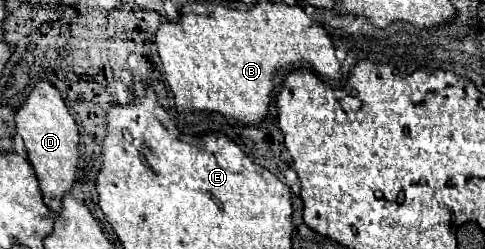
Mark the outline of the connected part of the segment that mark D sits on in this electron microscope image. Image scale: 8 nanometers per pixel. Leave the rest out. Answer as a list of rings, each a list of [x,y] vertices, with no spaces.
[[[50,82],[44,84],[48,86],[32,86],[28,100],[22,102],[22,106],[18,108],[16,130],[22,132],[28,160],[36,172],[46,206],[58,212],[64,192],[68,192],[72,188],[72,182],[76,180],[78,128],[56,86],[52,86]]]

